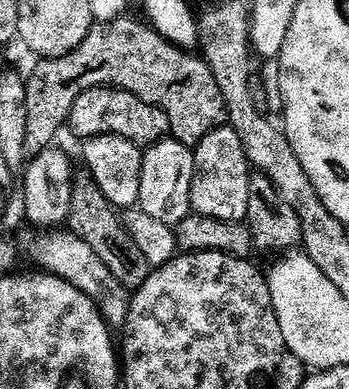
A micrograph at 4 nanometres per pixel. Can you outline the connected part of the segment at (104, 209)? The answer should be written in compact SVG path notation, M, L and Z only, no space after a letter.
M78 169L73 172L73 176L74 192L68 218L69 230L77 238L83 239L91 247L92 253L96 253L96 257L100 257L100 261L104 261L104 269L108 269L120 285L129 289L136 289L140 285L144 285L144 281L148 281L152 270L148 257L144 257L144 253L140 253L140 249L136 249L136 241L132 241L132 237L127 234L116 216L115 210L110 206L110 202L104 197L104 193L100 193L90 172Z

